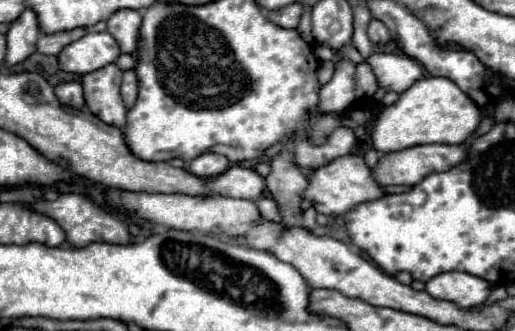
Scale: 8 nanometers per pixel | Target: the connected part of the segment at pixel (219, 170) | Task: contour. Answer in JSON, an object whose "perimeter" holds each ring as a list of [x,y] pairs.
{"perimeter":[[[207,152],[207,154],[197,156],[197,158],[191,162],[189,172],[195,174],[195,176],[201,176],[201,178],[213,178],[213,176],[223,174],[229,166],[231,166],[231,162],[229,162],[227,158],[223,158],[221,154]]]}

